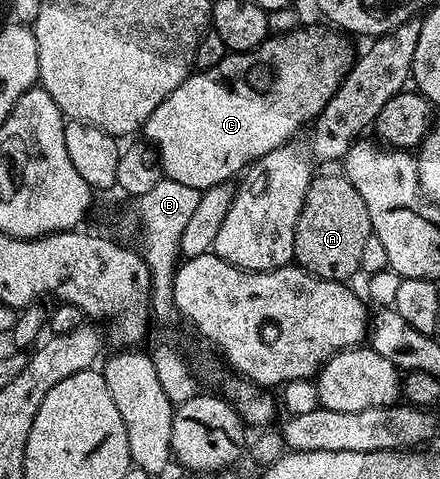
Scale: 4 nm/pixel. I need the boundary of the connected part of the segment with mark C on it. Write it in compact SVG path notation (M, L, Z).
M306 25L299 26L286 34L271 34L256 49L227 53L220 61L220 65L216 65L207 71L194 71L183 83L176 85L176 89L172 89L172 93L168 93L168 97L164 101L160 101L160 105L156 105L156 109L152 109L152 117L148 117L144 128L145 138L150 146L158 152L158 160L162 163L163 176L172 181L180 181L183 185L192 186L201 193L212 185L231 182L239 172L249 167L260 157L264 157L264 153L272 153L272 149L282 147L285 143L291 142L297 136L294 134L302 126L305 128L307 125L313 124L315 117L322 112L324 105L328 105L328 101L336 93L336 89L344 81L344 77L354 66L356 58L356 51L350 48L349 41L351 42L351 40L345 34L333 34L325 35L320 28L306 27Z

